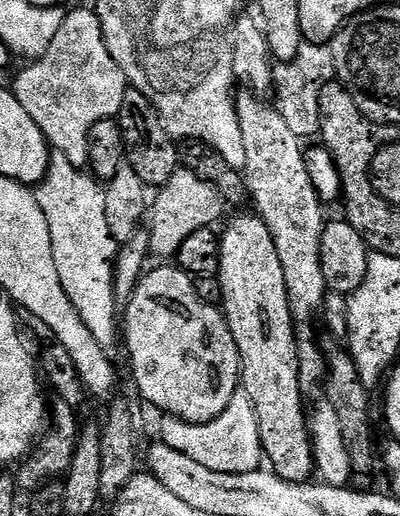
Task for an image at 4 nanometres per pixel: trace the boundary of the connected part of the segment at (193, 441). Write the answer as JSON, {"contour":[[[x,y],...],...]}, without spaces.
{"contour":[[[237,388],[234,399],[218,415],[218,419],[192,425],[181,417],[165,416],[160,425],[159,440],[163,444],[174,447],[174,451],[182,451],[182,455],[190,455],[202,467],[210,467],[210,471],[219,473],[249,473],[261,468],[265,460],[264,449],[260,446],[258,435],[258,415],[254,415],[254,403],[250,403],[250,395],[244,388]]]}

